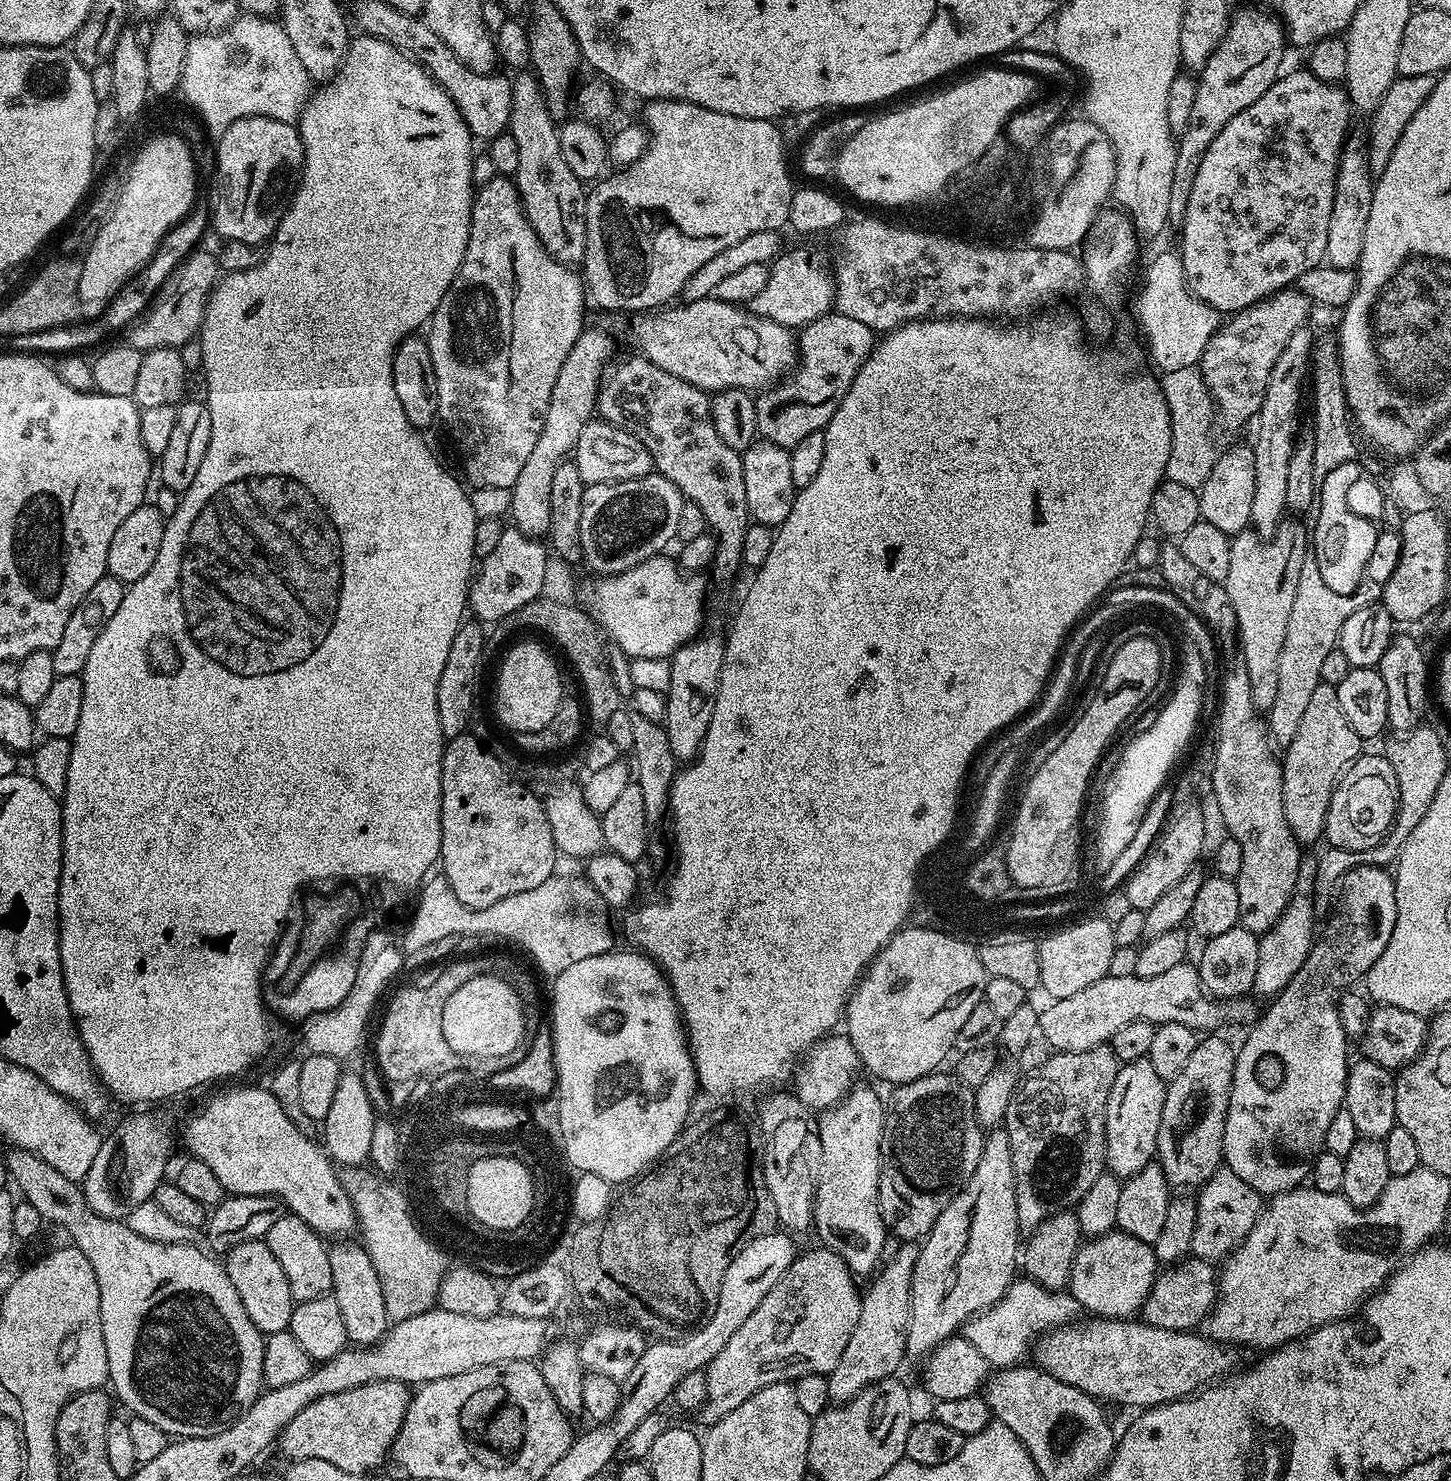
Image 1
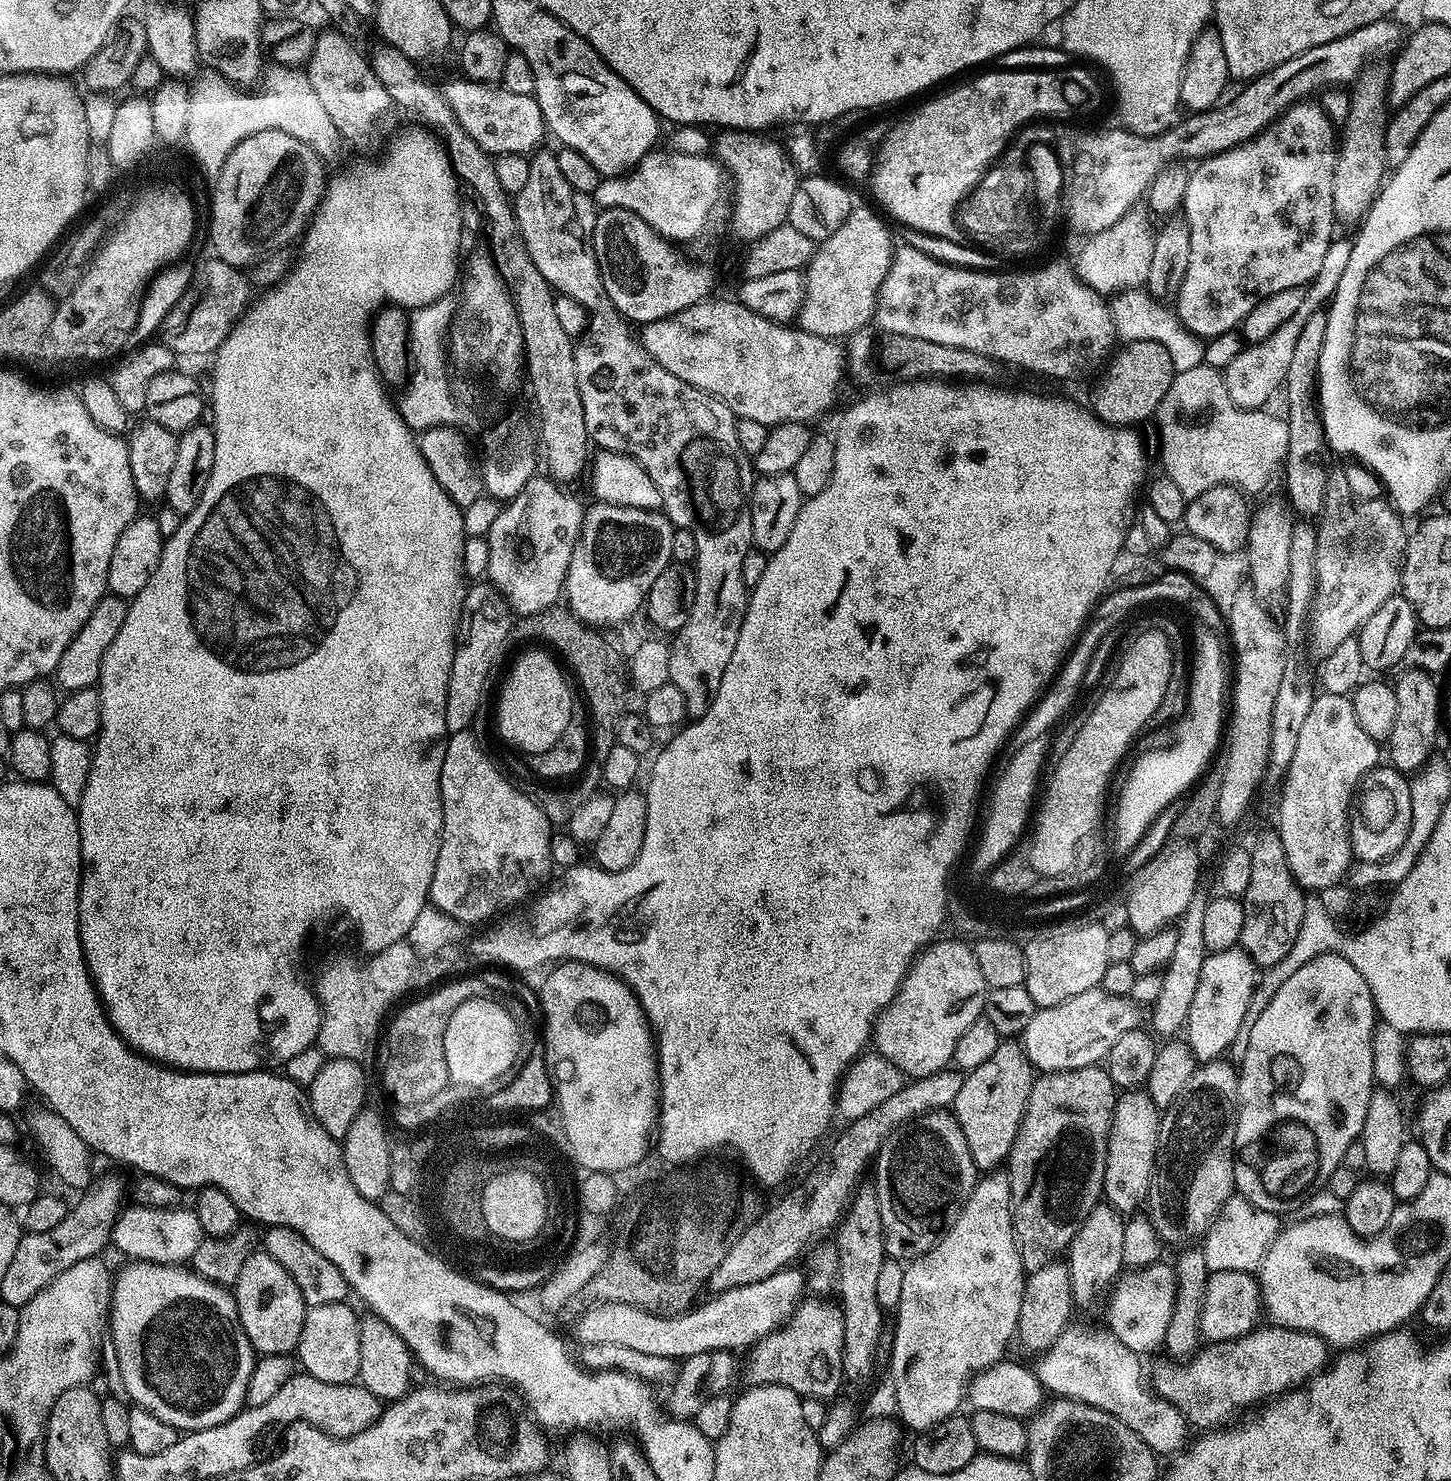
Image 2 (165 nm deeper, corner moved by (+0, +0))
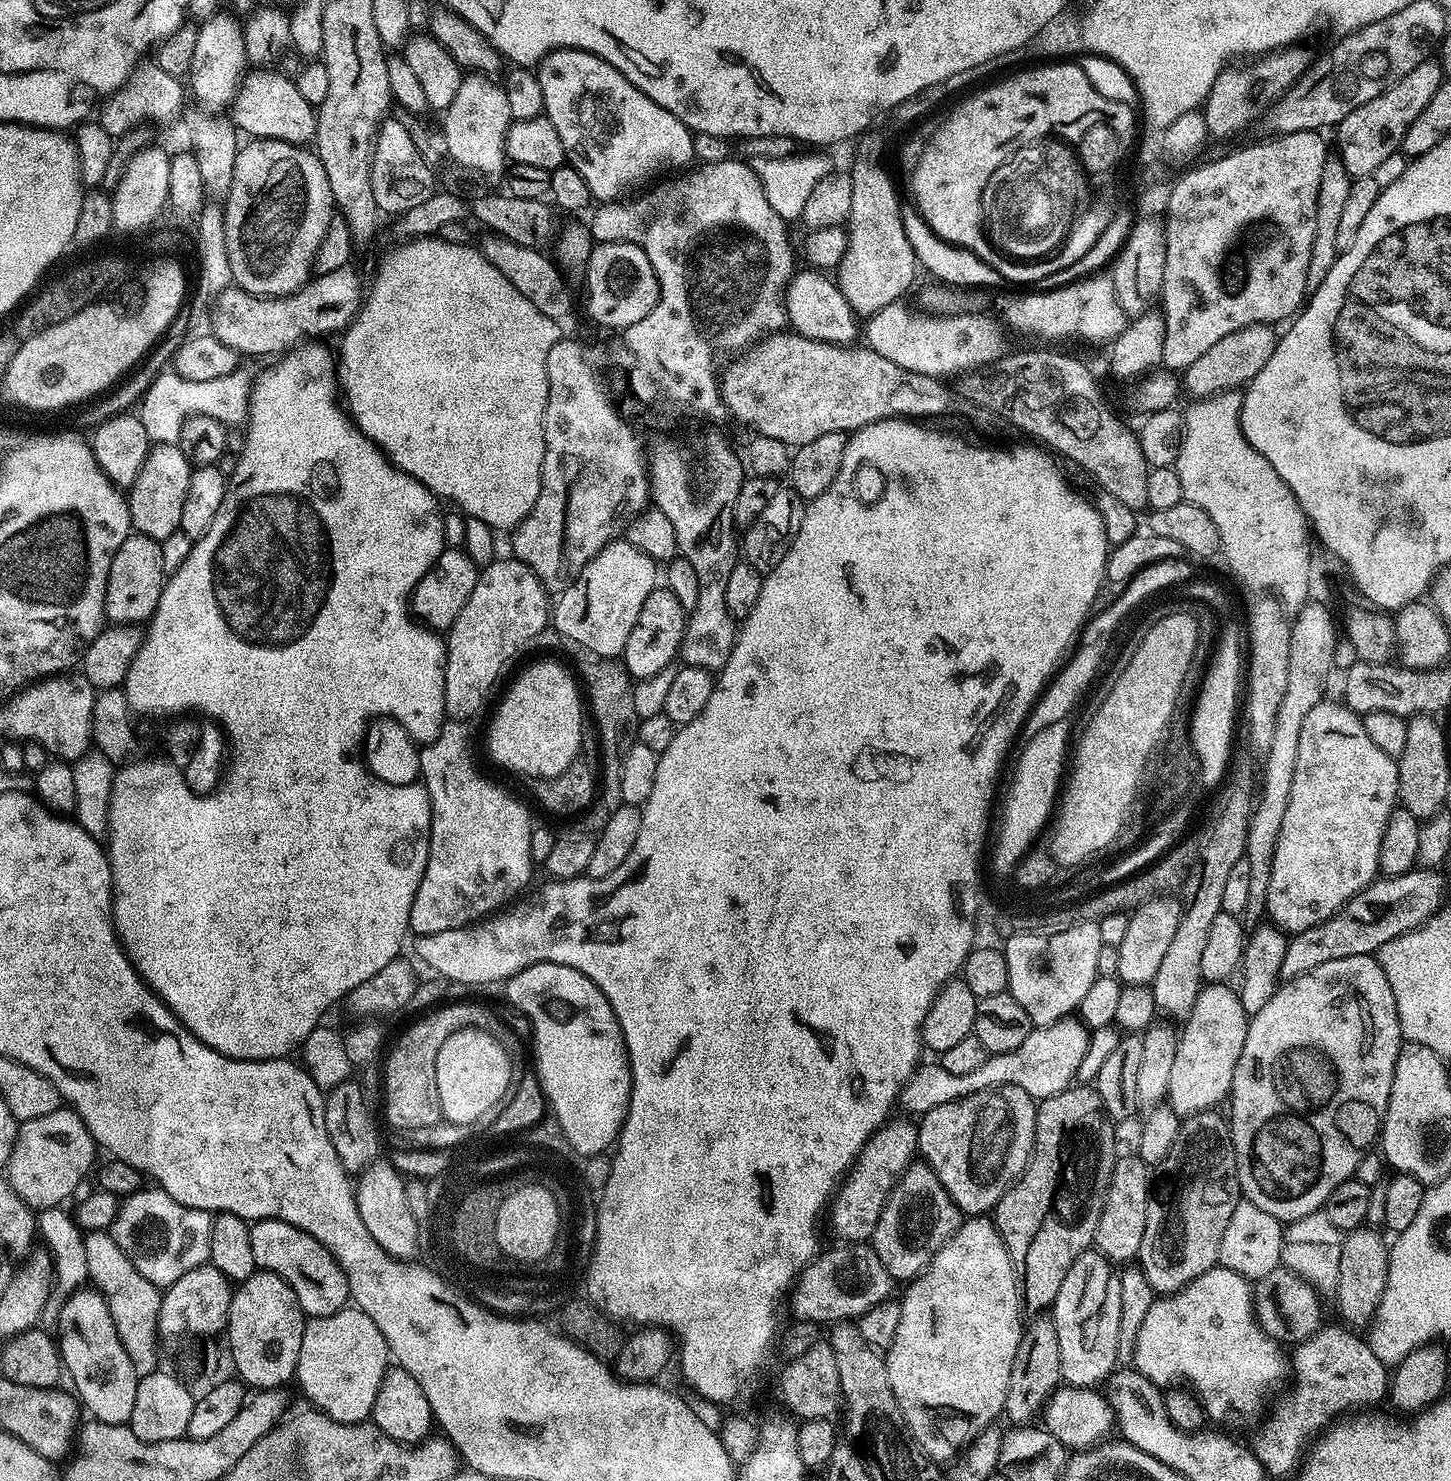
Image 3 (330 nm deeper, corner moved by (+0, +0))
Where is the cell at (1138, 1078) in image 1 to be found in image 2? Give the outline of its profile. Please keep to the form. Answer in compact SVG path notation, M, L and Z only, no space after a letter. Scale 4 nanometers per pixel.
M1124 1090L1117 1095L1112 1129L1108 1135L1108 1157L1103 1199L1121 1214L1136 1214L1148 1199L1150 1182L1156 1173L1156 1147L1162 1109L1144 1090Z

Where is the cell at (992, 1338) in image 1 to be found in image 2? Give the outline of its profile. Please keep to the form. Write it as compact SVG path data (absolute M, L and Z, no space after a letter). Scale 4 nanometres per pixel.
M1075 1326L1065 1328L1064 1333L1058 1338L1058 1342L1054 1342L1051 1350L1039 1357L1040 1365L1035 1365L1034 1371L1040 1379L1040 1384L1053 1397L1077 1400L1094 1406L1098 1410L1106 1410L1110 1415L1120 1419L1123 1424L1130 1426L1130 1430L1134 1430L1134 1434L1138 1434L1142 1442L1146 1442L1146 1446L1150 1446L1157 1454L1176 1451L1179 1453L1190 1440L1190 1437L1188 1438L1190 1425L1187 1418L1177 1410L1175 1404L1157 1393L1149 1379L1147 1382L1141 1355L1123 1345L1110 1330L1103 1331L1092 1333L1087 1332L1084 1328L1075 1328Z

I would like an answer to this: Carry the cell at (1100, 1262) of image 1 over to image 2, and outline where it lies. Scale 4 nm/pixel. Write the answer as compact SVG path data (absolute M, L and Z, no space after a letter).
M1157 1262L1121 1275L1111 1289L1107 1301L1107 1327L1123 1345L1139 1354L1152 1352L1163 1345L1166 1328L1170 1324L1171 1314L1174 1313L1177 1273L1171 1263L1164 1263Z

